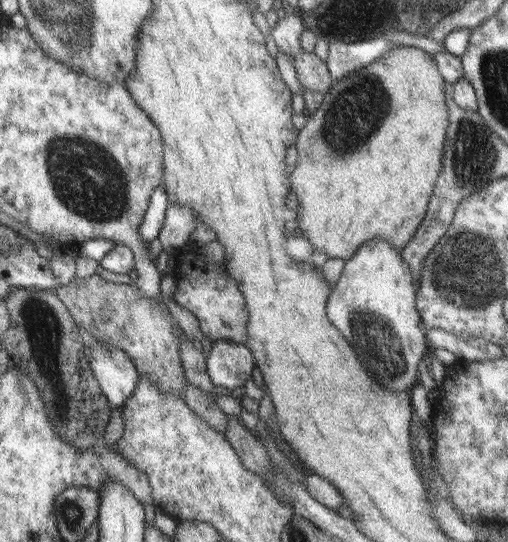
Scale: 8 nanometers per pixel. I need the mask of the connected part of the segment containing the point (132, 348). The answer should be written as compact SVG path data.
M99 274L86 278L74 277L67 285L57 288L57 297L65 304L75 323L88 331L93 340L105 345L117 345L136 364L136 370L152 379L161 391L174 391L184 398L187 377L181 339L178 339L184 332L166 307L147 299L135 283L113 283Z

